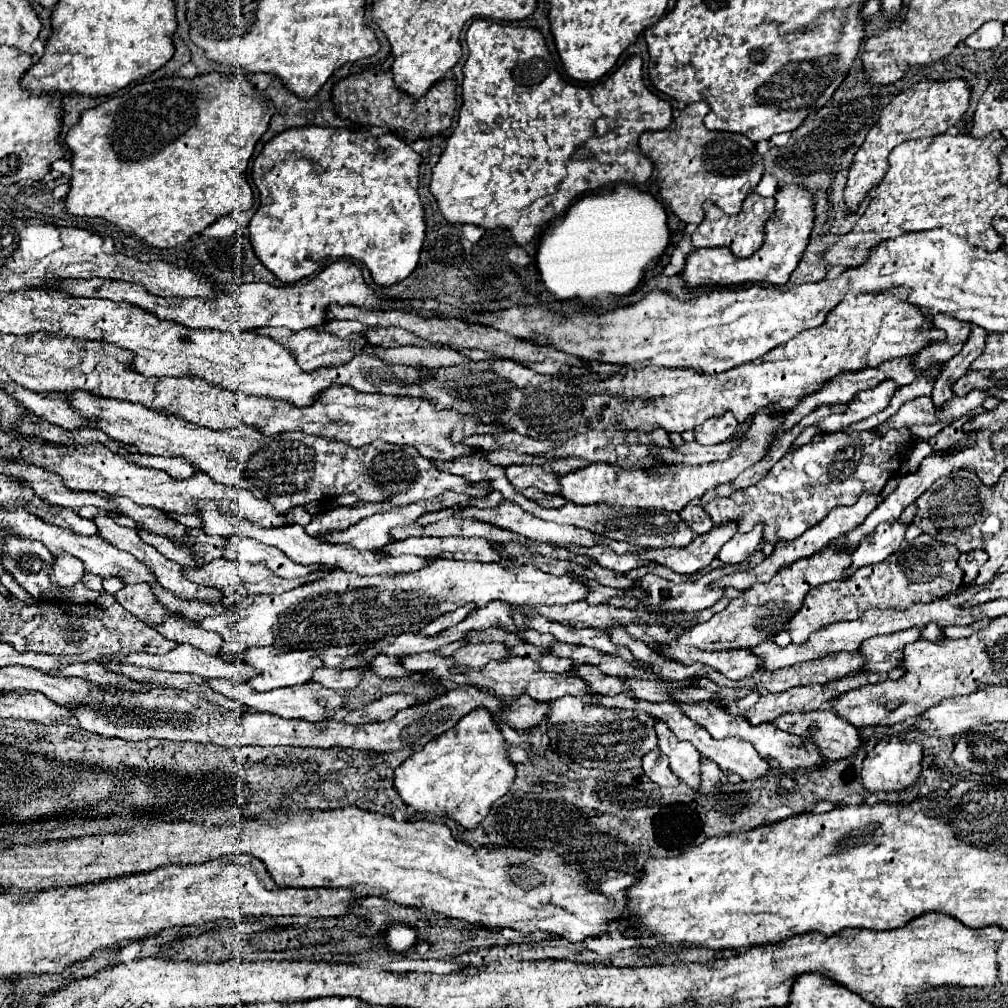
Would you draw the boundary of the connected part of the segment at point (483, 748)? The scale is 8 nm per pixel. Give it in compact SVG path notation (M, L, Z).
M476 708L454 728L444 732L444 736L430 740L424 750L414 752L396 768L396 790L400 798L418 812L448 816L472 830L486 818L492 804L510 790L516 778L516 768L504 744L492 714L486 708Z

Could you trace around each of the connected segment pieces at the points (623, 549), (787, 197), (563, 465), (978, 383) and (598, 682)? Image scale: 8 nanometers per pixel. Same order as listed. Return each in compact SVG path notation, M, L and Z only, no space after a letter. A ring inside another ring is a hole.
M504 500L496 510L488 510L488 508L486 508L486 510L480 510L480 508L466 508L466 510L456 512L454 516L476 518L476 520L480 520L480 522L494 522L496 526L500 526L500 528L504 528L504 530L518 532L518 534L522 534L522 536L526 536L526 538L530 538L530 540L536 540L536 542L548 542L548 544L560 544L560 546L562 546L562 544L570 544L570 542L574 542L574 544L586 546L586 548L590 548L590 546L608 546L608 548L610 548L612 552L616 552L616 554L638 552L638 548L632 546L632 544L616 542L616 540L608 540L606 536L596 536L596 534L592 534L590 530L578 530L578 528L574 528L574 526L560 526L560 524L554 524L554 522L540 520L540 518L536 518L536 516L524 512L520 506L516 506L516 504L508 502L508 500Z
M798 184L784 186L776 192L776 214L772 220L768 220L766 228L766 242L764 246L752 254L750 258L736 258L730 254L728 248L712 248L712 250L692 250L686 258L682 276L688 286L734 286L734 284L746 284L746 282L758 282L758 284L772 284L772 286L784 286L790 278L790 274L796 270L814 224L814 198L808 192L808 188L802 188Z
M564 458L564 460L554 460L554 462L548 462L544 464L546 468L552 468L556 474L568 474L572 470L578 470L578 468L586 468L588 460L574 460L574 458Z
M968 372L966 376L962 376L960 380L956 380L952 384L952 392L954 396L964 396L968 394L970 390L986 390L986 388L992 388L992 380L990 380L990 374L980 374L980 372Z
M582 664L570 674L576 674L580 678L584 678L592 686L594 692L604 694L604 696L614 696L614 694L620 694L620 692L628 692L628 686L624 684L622 678L608 676L608 674L600 672L600 668L596 668L596 666L584 666Z

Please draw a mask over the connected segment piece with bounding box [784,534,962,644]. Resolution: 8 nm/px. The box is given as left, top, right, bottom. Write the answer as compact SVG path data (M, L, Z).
M920 534L916 540L902 544L902 548L888 560L876 566L864 566L856 570L848 580L812 588L812 592L808 592L804 598L800 610L788 620L784 628L788 630L792 644L804 644L812 632L818 632L820 628L826 628L834 622L856 620L872 608L896 608L896 602L900 602L900 598L904 600L912 590L922 594L922 602L938 600L962 586L962 572L956 564L958 556L960 552L952 548L952 544L940 544L932 536Z

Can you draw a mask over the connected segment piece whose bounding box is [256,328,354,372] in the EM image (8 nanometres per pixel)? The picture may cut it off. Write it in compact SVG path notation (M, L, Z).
M258 328L256 332L272 336L272 340L294 352L300 368L306 372L312 372L320 366L344 364L354 356L342 338L324 330L288 332L288 328Z

